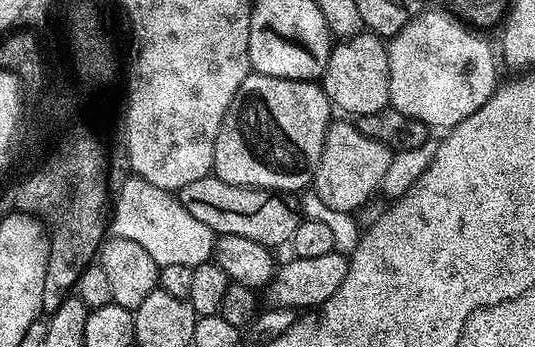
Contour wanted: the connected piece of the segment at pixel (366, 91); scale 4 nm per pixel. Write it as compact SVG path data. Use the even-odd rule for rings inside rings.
M363 30L357 36L342 38L330 49L330 57L326 63L324 74L320 77L320 83L329 98L331 105L342 112L347 112L347 117L357 118L364 114L376 114L384 110L390 102L390 87L388 86L388 54L387 45L383 37L374 35L369 30Z

